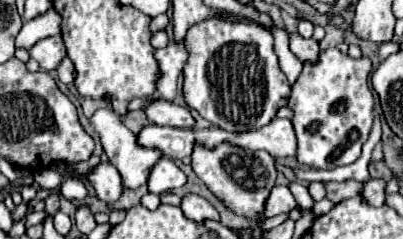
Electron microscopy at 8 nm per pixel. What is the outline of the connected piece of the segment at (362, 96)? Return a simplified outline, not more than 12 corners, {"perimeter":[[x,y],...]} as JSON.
{"perimeter":[[321,50],[291,88],[297,160],[355,162],[373,124],[369,58]]}

